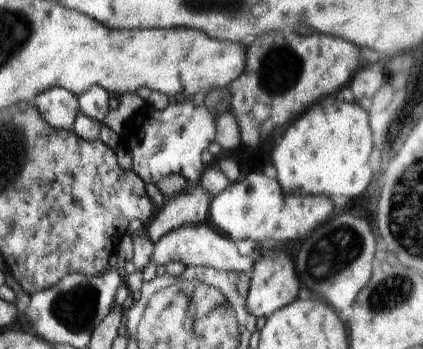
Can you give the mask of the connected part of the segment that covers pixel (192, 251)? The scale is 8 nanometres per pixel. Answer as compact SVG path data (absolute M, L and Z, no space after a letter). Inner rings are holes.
M206 223L197 225L184 225L180 228L171 230L154 243L152 250L152 261L156 264L167 265L169 262L178 260L187 267L204 266L212 267L216 270L224 270L226 272L252 272L254 260L247 256L242 256L236 248L235 241L225 238L207 226Z

